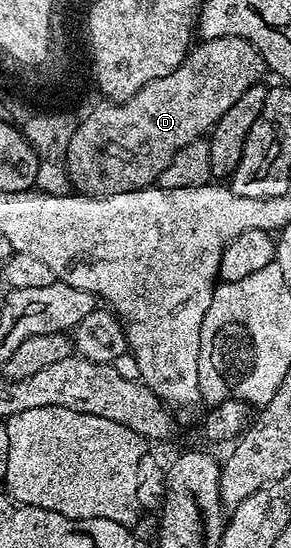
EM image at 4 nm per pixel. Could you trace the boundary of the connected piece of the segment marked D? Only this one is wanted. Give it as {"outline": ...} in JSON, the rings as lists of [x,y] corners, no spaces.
{"outline":[[[222,36],[221,38],[213,38],[212,40],[203,40],[196,43],[191,51],[187,53],[183,64],[177,66],[177,70],[173,70],[169,74],[165,74],[165,78],[157,78],[153,82],[149,82],[141,90],[137,90],[137,94],[133,94],[127,100],[119,103],[103,102],[100,108],[95,108],[87,116],[87,121],[80,123],[75,129],[75,134],[69,144],[67,151],[67,175],[72,185],[76,184],[78,191],[85,196],[112,196],[113,194],[121,194],[122,192],[132,192],[138,188],[150,188],[158,181],[159,176],[173,162],[175,155],[185,146],[189,146],[195,140],[206,137],[214,128],[215,123],[221,118],[221,114],[225,114],[225,110],[229,110],[229,106],[233,106],[233,102],[237,102],[237,98],[241,98],[241,94],[245,94],[245,90],[249,90],[255,84],[260,83],[259,76],[265,72],[263,59],[259,56],[259,51],[255,49],[255,45],[251,41],[241,38],[240,36]]]}

